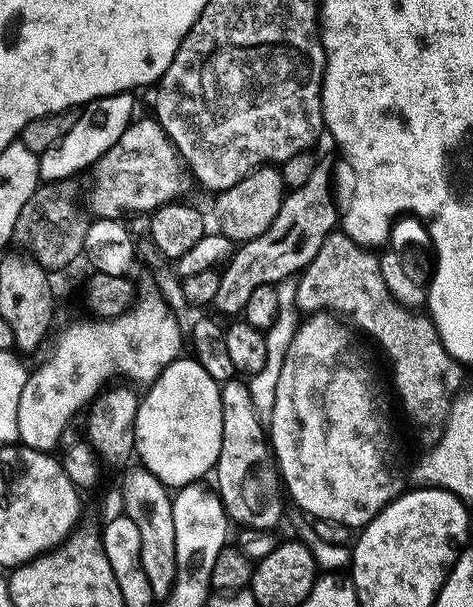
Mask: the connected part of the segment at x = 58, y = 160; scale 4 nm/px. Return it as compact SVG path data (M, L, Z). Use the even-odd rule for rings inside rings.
M134 92L118 93L99 97L96 101L82 106L77 123L73 123L69 135L65 135L61 143L49 147L49 151L39 154L40 182L75 179L80 176L78 173L96 166L105 155L105 151L109 151L109 147L113 147L113 143L117 143L117 139L121 139L121 135L125 135L125 131L131 125L136 116L135 97Z

